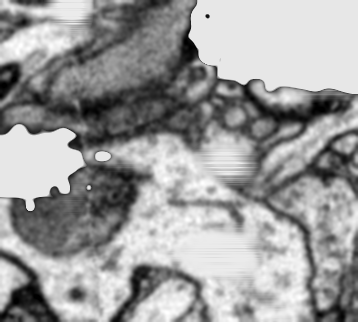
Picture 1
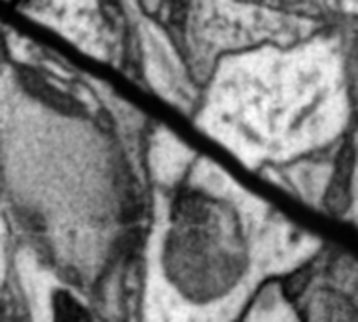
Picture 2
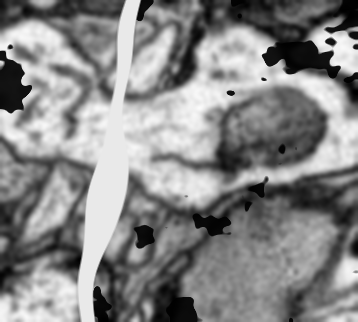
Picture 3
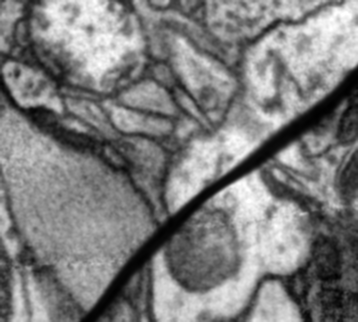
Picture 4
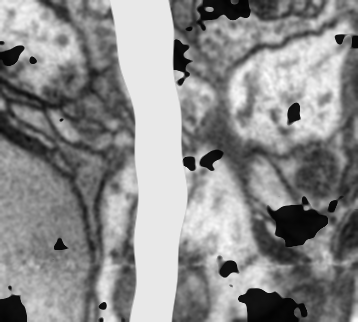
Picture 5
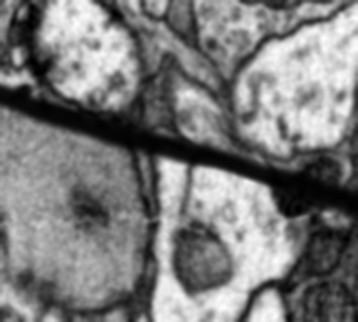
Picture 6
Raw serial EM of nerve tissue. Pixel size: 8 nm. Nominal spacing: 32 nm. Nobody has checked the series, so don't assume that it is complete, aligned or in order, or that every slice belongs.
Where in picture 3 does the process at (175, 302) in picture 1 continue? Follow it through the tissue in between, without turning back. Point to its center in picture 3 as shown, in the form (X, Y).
(140, 75)

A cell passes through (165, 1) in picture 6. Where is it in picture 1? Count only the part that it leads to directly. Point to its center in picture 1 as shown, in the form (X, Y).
(343, 147)

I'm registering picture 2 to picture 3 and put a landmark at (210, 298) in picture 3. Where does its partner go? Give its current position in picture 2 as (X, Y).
(61, 139)

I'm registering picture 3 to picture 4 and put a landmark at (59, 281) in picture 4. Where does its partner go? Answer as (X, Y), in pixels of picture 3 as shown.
(309, 288)

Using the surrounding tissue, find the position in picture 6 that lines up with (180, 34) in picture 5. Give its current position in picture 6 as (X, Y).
(177, 35)

